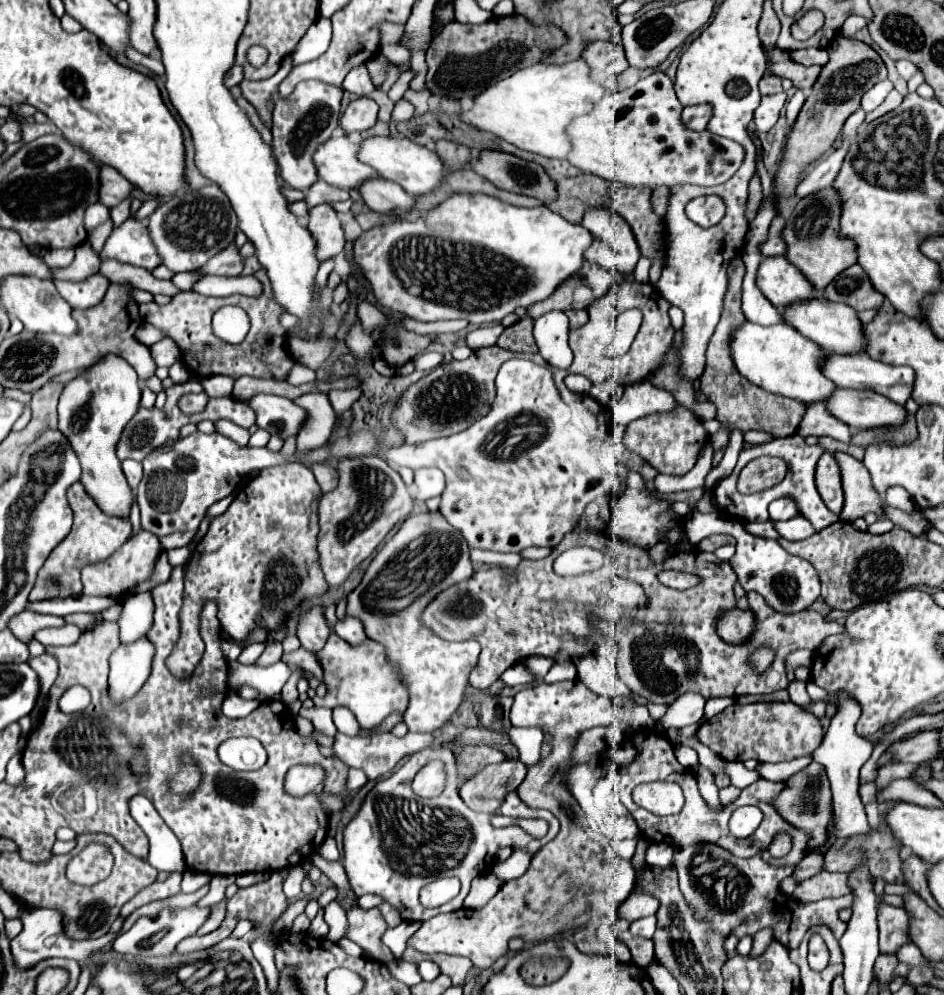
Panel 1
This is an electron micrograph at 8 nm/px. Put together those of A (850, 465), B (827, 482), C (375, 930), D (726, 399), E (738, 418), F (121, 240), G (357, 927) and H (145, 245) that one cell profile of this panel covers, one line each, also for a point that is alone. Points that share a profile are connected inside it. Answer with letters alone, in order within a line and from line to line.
A
B
C G
D E
F H

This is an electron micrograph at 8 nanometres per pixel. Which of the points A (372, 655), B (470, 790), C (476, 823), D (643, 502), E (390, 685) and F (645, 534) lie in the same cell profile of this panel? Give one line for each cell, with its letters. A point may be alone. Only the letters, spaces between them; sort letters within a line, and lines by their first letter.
A E
B
C
D F

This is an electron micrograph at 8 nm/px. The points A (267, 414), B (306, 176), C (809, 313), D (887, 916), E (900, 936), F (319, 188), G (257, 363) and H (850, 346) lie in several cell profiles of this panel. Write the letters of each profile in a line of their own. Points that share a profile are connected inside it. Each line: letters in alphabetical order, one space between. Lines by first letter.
A
B
C H
D E
F
G

